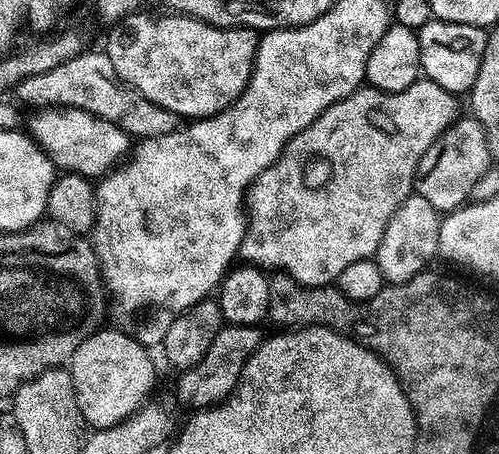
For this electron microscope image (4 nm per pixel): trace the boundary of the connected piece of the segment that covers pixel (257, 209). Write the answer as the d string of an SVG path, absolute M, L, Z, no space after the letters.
M421 77L401 91L380 91L376 87L361 85L342 101L327 107L311 125L302 129L302 133L298 133L284 146L284 152L276 159L276 162L271 163L248 188L246 192L246 226L244 240L238 252L239 258L261 269L276 267L272 269L279 269L283 274L294 277L294 281L307 287L326 287L335 284L342 269L346 269L346 265L354 265L354 261L373 258L380 250L380 242L385 231L388 230L388 224L393 222L396 210L409 195L413 194L416 166L422 153L426 153L426 149L437 136L457 118L456 99L457 96L453 92L442 89L437 83Z

